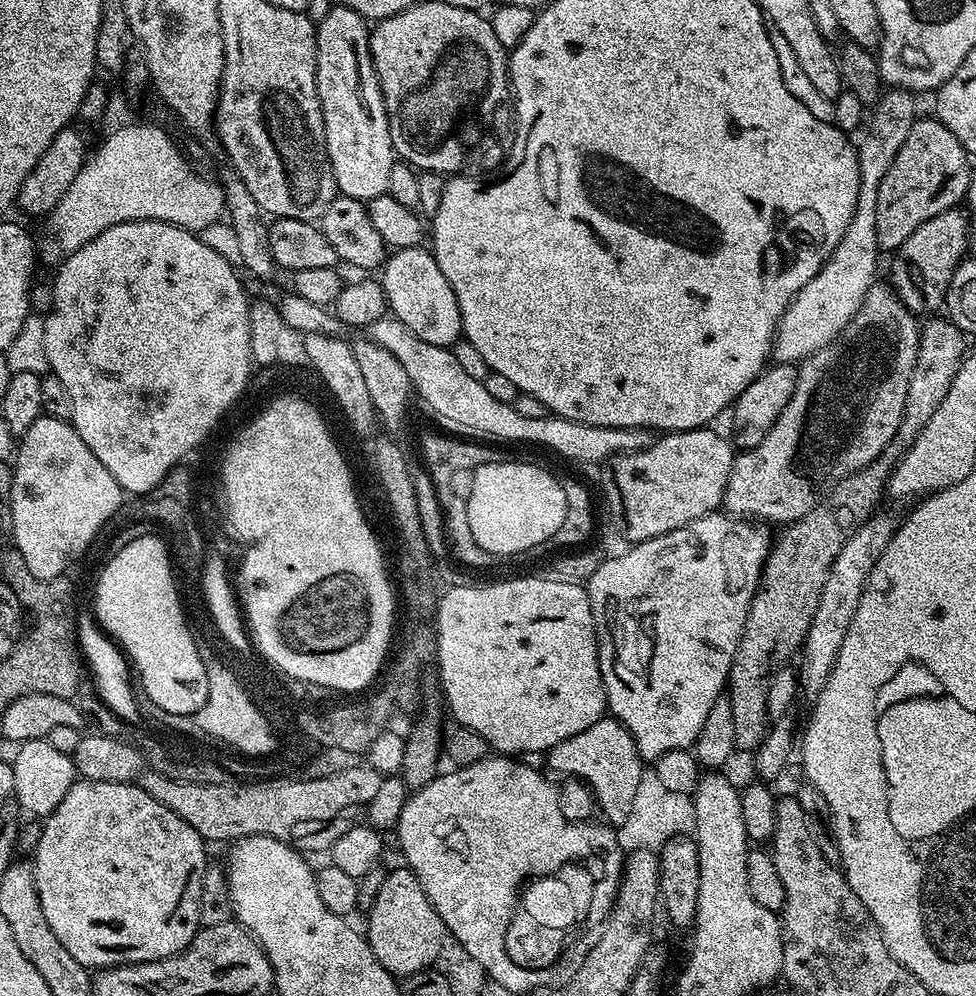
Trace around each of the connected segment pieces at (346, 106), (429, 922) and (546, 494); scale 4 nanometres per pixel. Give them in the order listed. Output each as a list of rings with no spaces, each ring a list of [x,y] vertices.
[[[333,6],[316,24],[316,89],[324,119],[326,150],[334,170],[336,190],[341,196],[365,202],[387,193],[390,170],[398,163],[398,157],[392,151],[386,106],[370,54],[369,35],[369,21],[349,8]]]
[[[399,867],[385,875],[382,890],[378,890],[374,906],[366,913],[366,939],[370,950],[374,950],[374,958],[382,962],[387,972],[397,978],[407,978],[435,965],[432,963],[444,948],[446,929],[442,918],[438,918],[438,910],[434,910],[430,898],[426,898],[426,890],[422,890],[412,869]]]
[[[513,458],[478,466],[471,473],[470,483],[466,488],[466,503],[470,518],[470,534],[474,534],[474,542],[478,542],[482,550],[492,553],[496,558],[512,556],[515,552],[528,552],[539,544],[548,544],[558,526],[562,526],[567,508],[566,496],[557,477],[552,477],[546,469],[539,468],[536,464],[519,464]]]

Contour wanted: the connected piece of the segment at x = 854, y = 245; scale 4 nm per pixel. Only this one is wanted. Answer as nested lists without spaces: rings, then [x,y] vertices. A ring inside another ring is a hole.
[[[888,90],[881,95],[879,103],[874,106],[874,114],[872,116],[871,113],[868,120],[867,128],[869,128],[857,147],[860,185],[858,186],[858,202],[850,218],[850,226],[846,226],[846,234],[842,234],[838,246],[830,254],[828,261],[820,267],[820,272],[814,274],[814,278],[810,278],[810,282],[806,282],[806,286],[802,286],[802,290],[798,290],[796,297],[788,303],[788,308],[782,314],[780,324],[776,328],[776,337],[772,339],[770,356],[773,361],[782,364],[796,364],[807,360],[815,352],[826,347],[834,337],[840,335],[840,332],[850,322],[850,318],[854,318],[858,306],[862,306],[870,286],[877,279],[876,255],[881,255],[882,252],[874,222],[874,214],[878,206],[878,186],[882,186],[882,178],[886,178],[890,163],[898,154],[898,150],[902,150],[902,143],[906,142],[906,134],[910,134],[917,120],[917,116],[912,112],[911,94],[907,90]]]

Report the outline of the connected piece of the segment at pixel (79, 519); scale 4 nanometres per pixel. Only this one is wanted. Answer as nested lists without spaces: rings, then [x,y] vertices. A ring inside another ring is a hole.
[[[39,416],[26,430],[26,434],[19,437],[18,447],[14,452],[14,471],[12,473],[12,536],[16,539],[15,551],[26,562],[30,574],[34,578],[53,580],[55,576],[65,575],[68,563],[75,556],[80,556],[88,548],[88,543],[100,532],[100,527],[120,508],[122,490],[118,482],[94,458],[90,446],[82,442],[78,430],[67,420],[59,420],[53,416]]]

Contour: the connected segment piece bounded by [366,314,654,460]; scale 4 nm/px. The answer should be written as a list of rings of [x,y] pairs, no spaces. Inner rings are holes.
[[[391,314],[378,318],[366,330],[367,339],[375,340],[406,370],[413,393],[428,407],[428,412],[441,424],[443,431],[469,441],[495,442],[509,446],[517,440],[520,444],[545,444],[552,452],[568,460],[604,460],[615,458],[626,452],[637,452],[647,448],[654,436],[647,428],[603,428],[593,424],[580,424],[576,420],[563,418],[522,418],[518,410],[506,402],[498,402],[486,391],[484,381],[466,374],[466,369],[454,358],[451,348],[434,346],[418,338],[406,322]]]

